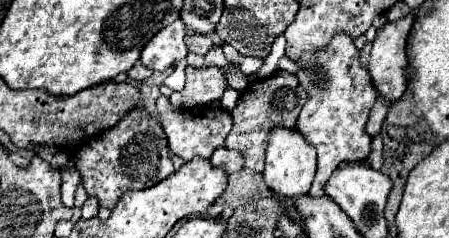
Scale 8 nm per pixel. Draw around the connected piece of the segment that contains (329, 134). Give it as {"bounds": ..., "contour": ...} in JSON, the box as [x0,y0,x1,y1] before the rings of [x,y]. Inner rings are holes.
{"bounds":[293,33,377,195],"contour":[[[335,33],[321,51],[313,49],[313,53],[309,51],[301,59],[293,61],[299,67],[295,77],[309,95],[297,119],[297,129],[311,141],[319,161],[309,195],[323,195],[323,185],[337,163],[345,159],[363,161],[371,149],[371,137],[365,133],[365,123],[377,93],[357,55],[359,51],[353,45],[353,39],[347,33]]]}

